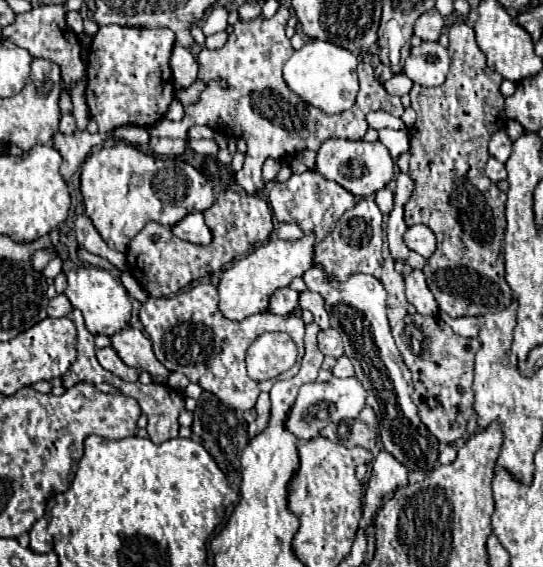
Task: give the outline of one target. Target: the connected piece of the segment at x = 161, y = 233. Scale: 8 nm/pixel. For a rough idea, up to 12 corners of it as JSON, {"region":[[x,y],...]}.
{"region":[[221,192],[211,244],[147,222],[127,248],[149,296],[177,294],[273,230],[263,198]]}

